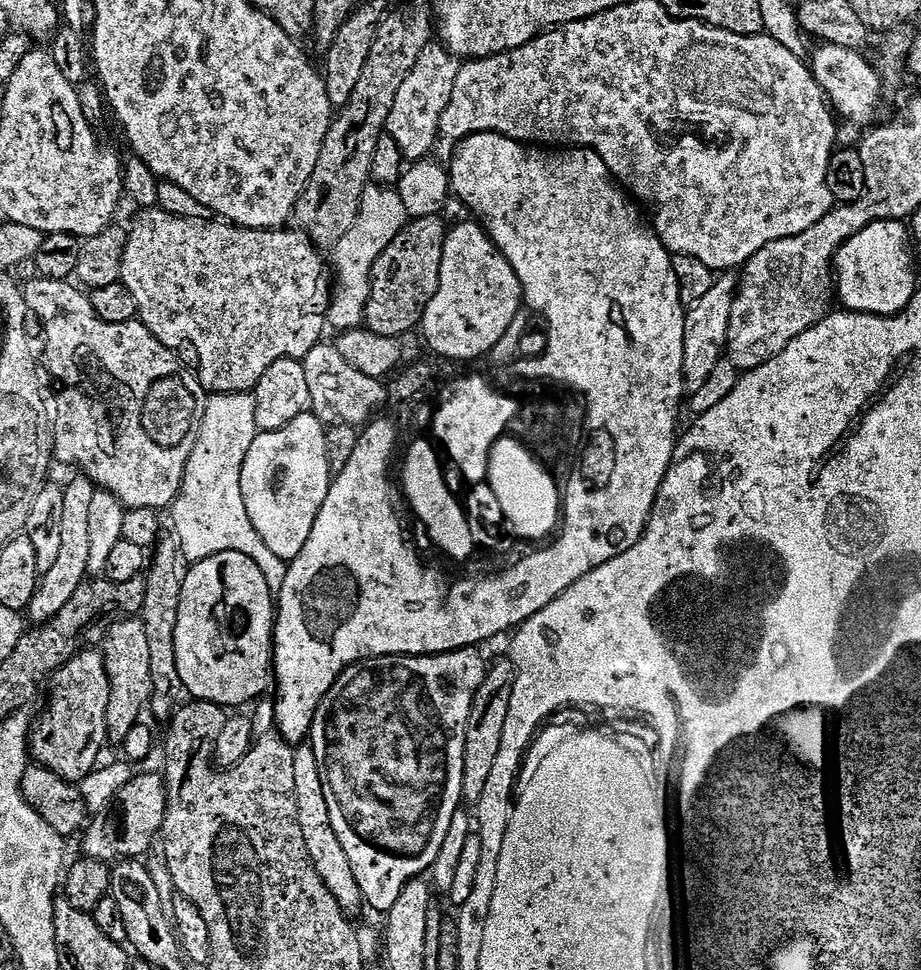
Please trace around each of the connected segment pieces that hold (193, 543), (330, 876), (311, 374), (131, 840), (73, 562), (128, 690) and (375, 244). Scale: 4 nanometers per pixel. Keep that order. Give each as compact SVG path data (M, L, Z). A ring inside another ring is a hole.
M218 392L207 397L194 450L184 467L180 493L170 505L171 527L185 561L204 560L216 552L241 552L262 570L276 594L286 582L288 564L262 542L262 534L254 530L254 522L246 514L246 502L242 502L242 462L257 431L252 392Z
M300 744L294 749L294 798L297 806L297 822L300 826L302 836L307 848L308 860L318 870L318 876L322 878L323 884L327 886L343 909L345 915L355 916L361 908L364 908L364 899L361 888L354 878L353 868L350 866L346 852L342 850L337 835L330 826L329 811L326 807L325 795L322 793L320 771L317 766L317 758L314 756L310 744Z
M335 343L316 344L305 354L302 363L306 370L306 386L310 386L311 411L321 418L360 426L371 421L374 416L372 411L386 400L385 381L356 369L354 364L342 358Z
M148 772L145 776L133 775L128 784L107 801L101 812L93 811L86 827L83 855L90 859L116 862L121 858L140 858L152 844L152 839L161 835L164 815L168 805L168 790L164 787L163 775Z
M76 474L69 484L63 485L62 498L62 546L58 549L58 558L54 564L42 573L36 592L30 598L26 609L26 616L33 625L44 624L45 621L56 616L66 602L74 596L74 590L82 586L89 571L88 558L90 554L90 530L88 529L88 515L90 515L90 501L98 491L95 484L83 474Z
M139 618L113 619L107 625L105 634L102 653L110 678L110 698L106 708L108 735L113 741L122 742L141 719L142 708L144 712L151 696L150 642L146 639L144 621Z
M372 182L365 188L356 220L334 245L334 291L330 296L326 317L331 327L333 324L336 330L345 330L361 327L365 323L364 310L370 296L374 262L380 257L382 250L402 231L409 219L406 206L402 206L402 198L396 193L395 187Z

